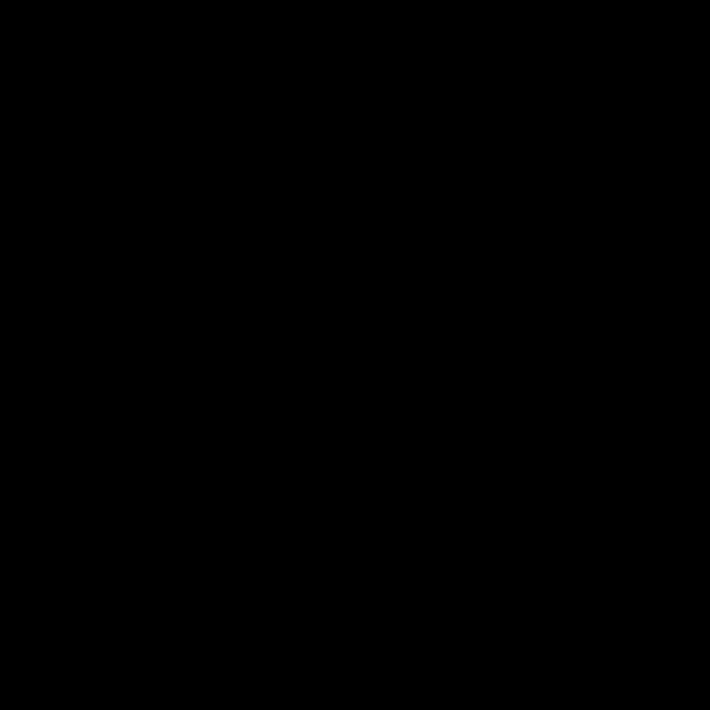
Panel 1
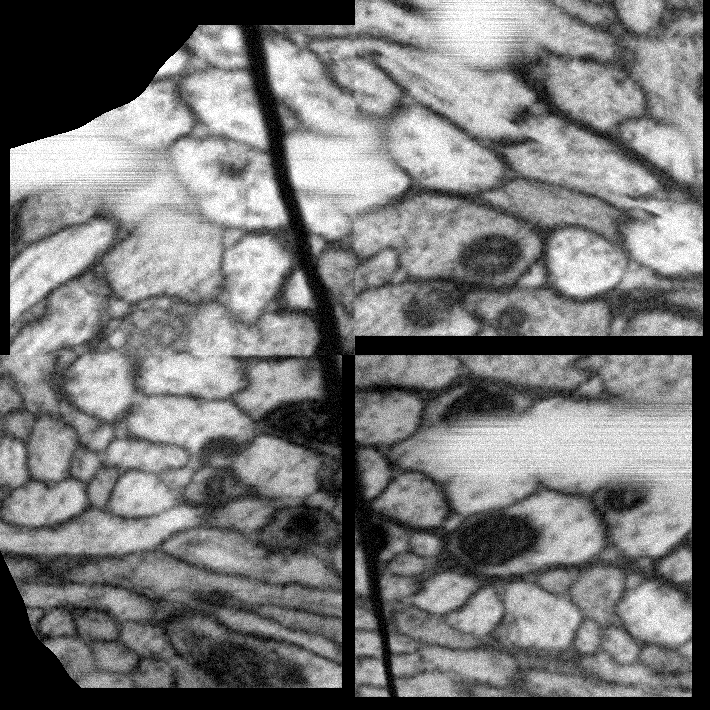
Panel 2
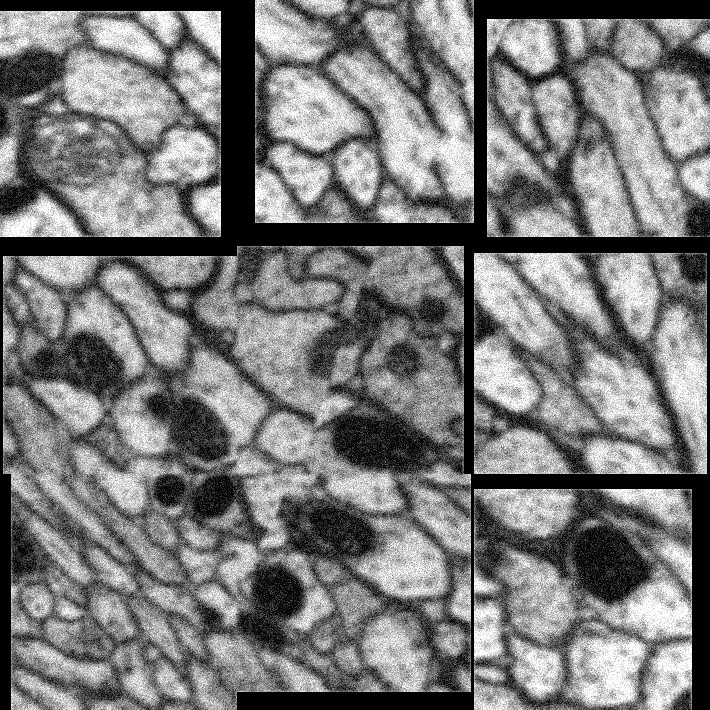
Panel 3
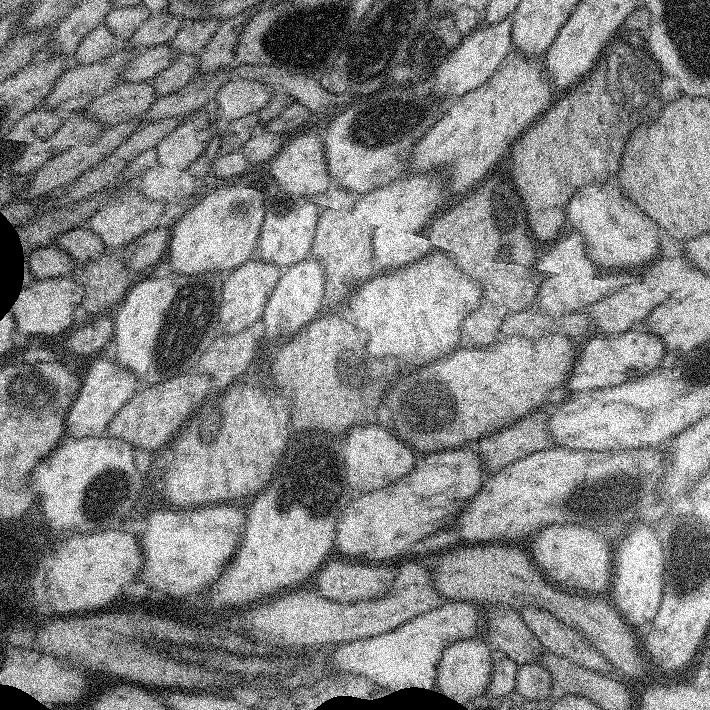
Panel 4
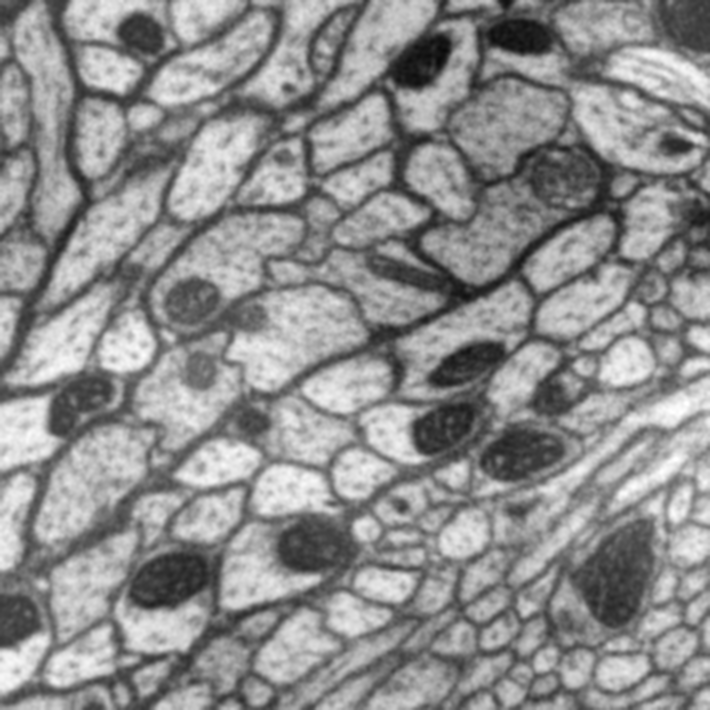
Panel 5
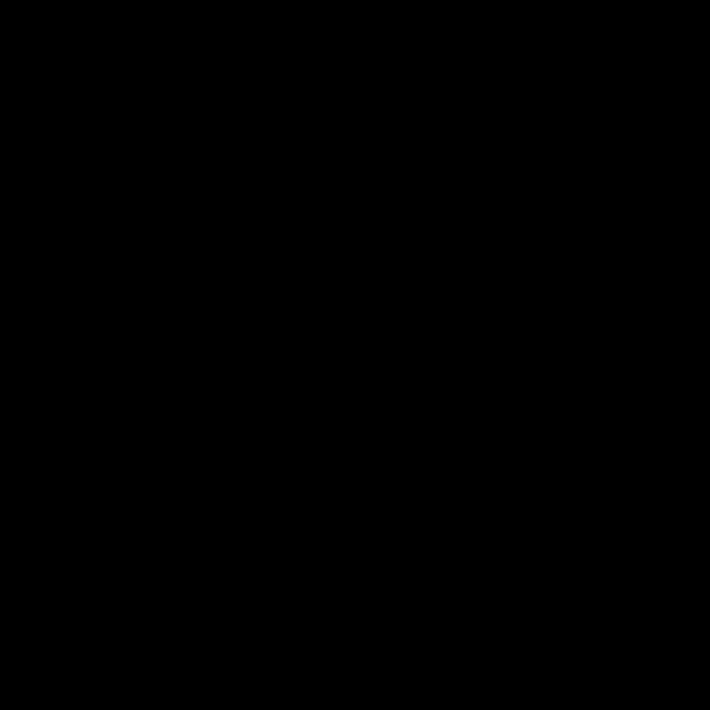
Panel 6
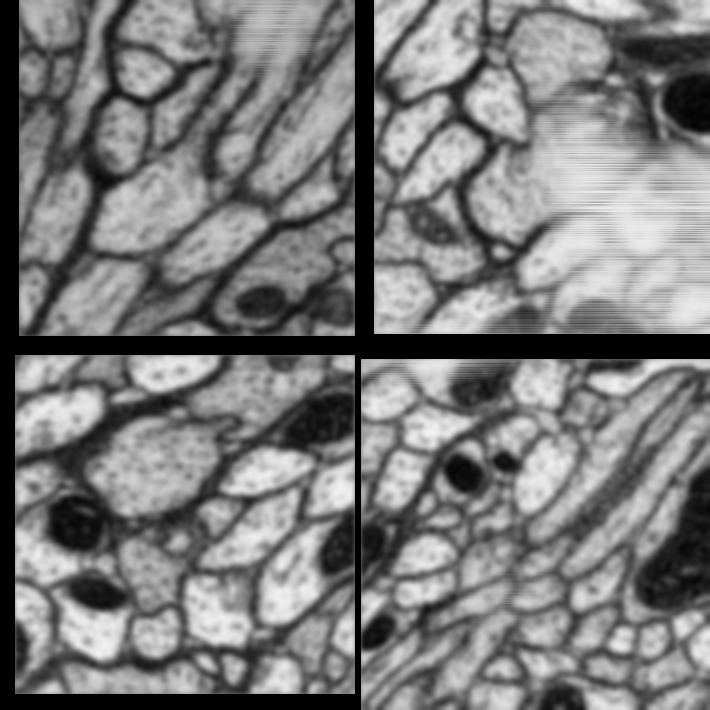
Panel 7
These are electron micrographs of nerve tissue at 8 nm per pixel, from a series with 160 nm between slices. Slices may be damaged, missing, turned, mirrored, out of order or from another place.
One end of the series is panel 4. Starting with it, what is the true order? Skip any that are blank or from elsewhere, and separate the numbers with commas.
4, 5, 2, 7, 3

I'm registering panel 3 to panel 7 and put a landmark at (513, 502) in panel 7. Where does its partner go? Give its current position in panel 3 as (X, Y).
(156, 528)

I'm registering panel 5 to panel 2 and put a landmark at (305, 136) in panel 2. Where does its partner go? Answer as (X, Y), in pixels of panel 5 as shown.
(294, 79)

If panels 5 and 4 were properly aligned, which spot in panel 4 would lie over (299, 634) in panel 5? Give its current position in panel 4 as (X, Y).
(150, 220)

